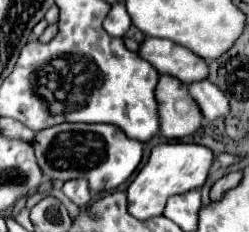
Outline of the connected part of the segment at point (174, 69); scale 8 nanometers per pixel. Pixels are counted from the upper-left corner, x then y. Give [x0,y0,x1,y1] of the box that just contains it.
[137,38,209,84]

